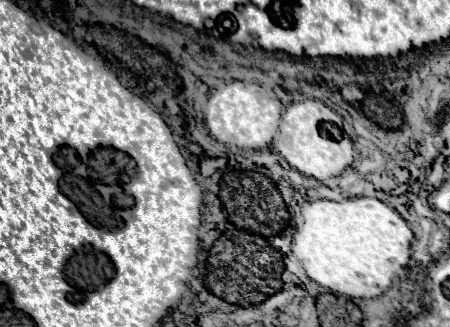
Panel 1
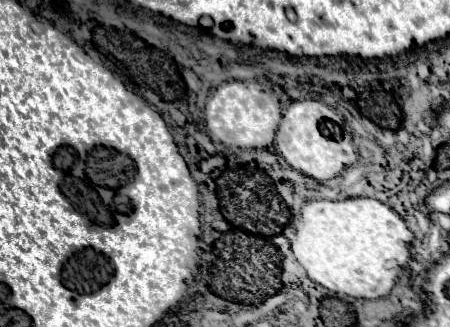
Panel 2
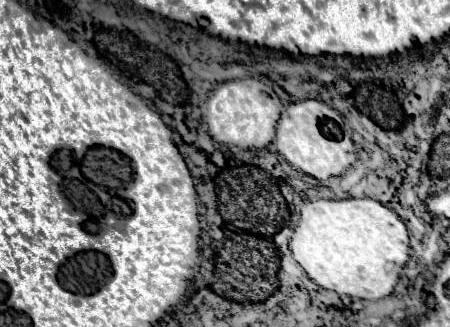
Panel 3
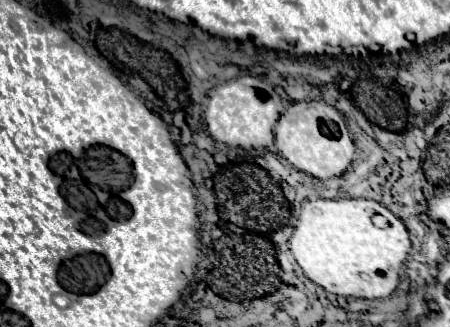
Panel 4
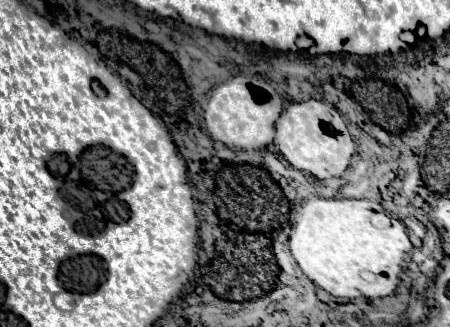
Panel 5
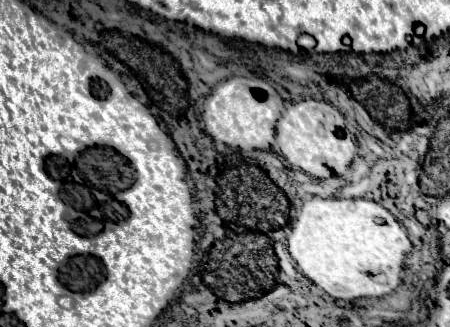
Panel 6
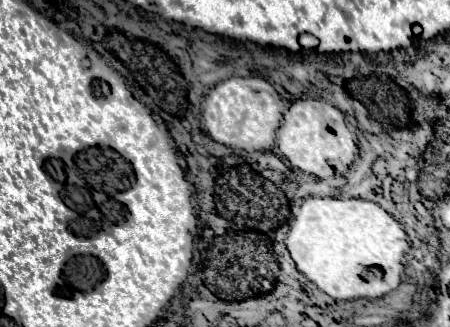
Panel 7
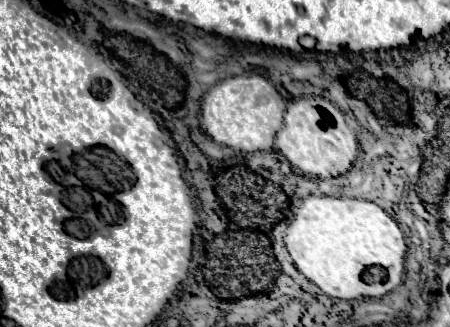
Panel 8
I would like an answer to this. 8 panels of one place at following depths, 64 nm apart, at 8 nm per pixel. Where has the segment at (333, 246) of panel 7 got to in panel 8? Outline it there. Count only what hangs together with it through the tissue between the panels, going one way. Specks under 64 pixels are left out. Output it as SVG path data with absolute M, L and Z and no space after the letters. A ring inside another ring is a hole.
M348 194L343 196L346 198L332 197L334 196L304 198L290 226L286 228L284 244L294 260L294 266L332 298L342 298L342 300L354 300L360 296L382 298L402 282L404 256L406 256L404 234L396 224L396 220L390 214L386 214L378 204L368 200L354 200Z

